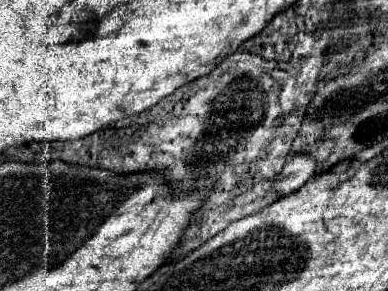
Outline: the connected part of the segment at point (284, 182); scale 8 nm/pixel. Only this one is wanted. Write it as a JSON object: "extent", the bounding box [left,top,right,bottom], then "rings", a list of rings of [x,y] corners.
{"extent":[273,155,315,195],"rings":[[[295,155],[295,159],[291,159],[291,163],[285,165],[281,175],[277,179],[273,179],[273,189],[277,189],[279,195],[289,195],[295,189],[299,189],[301,185],[305,185],[313,175],[315,175],[313,157]]]}

